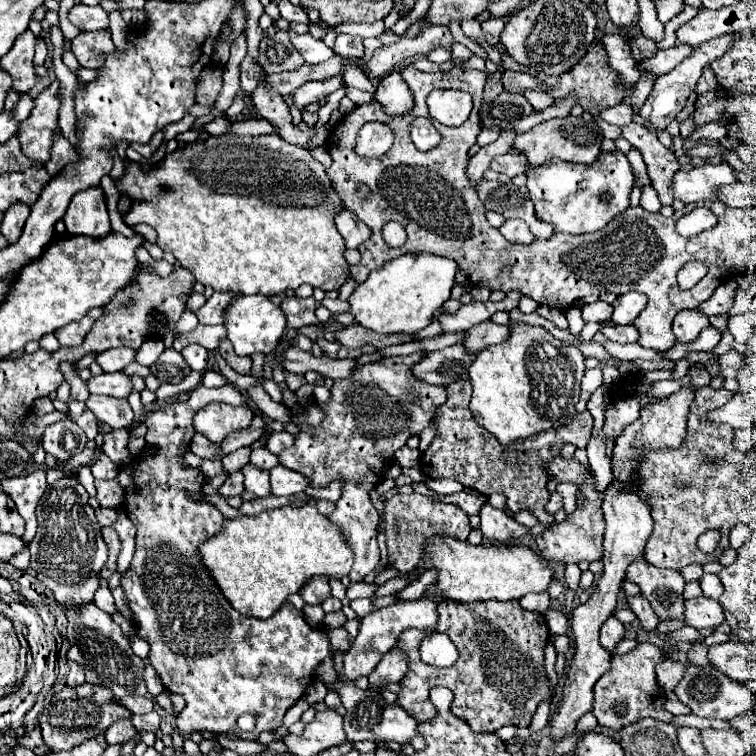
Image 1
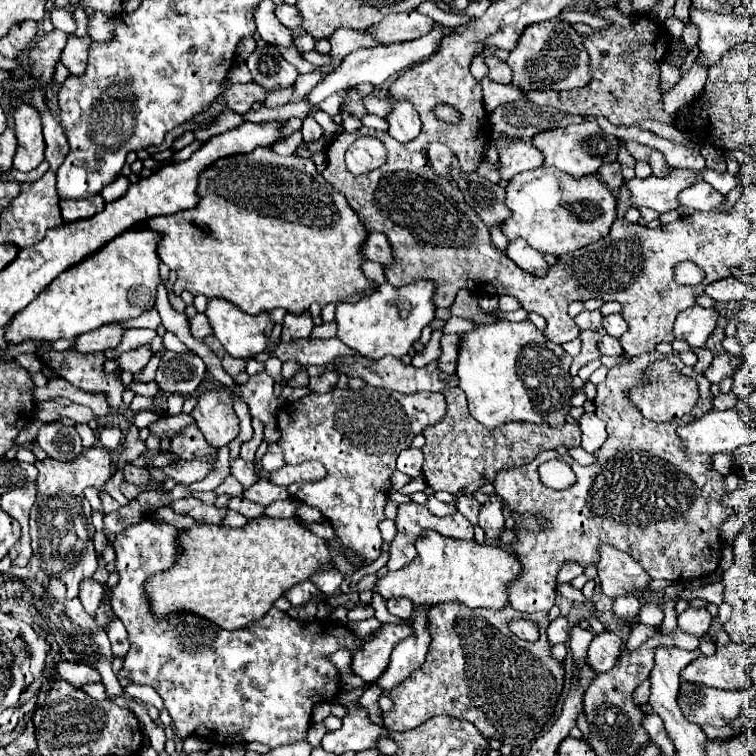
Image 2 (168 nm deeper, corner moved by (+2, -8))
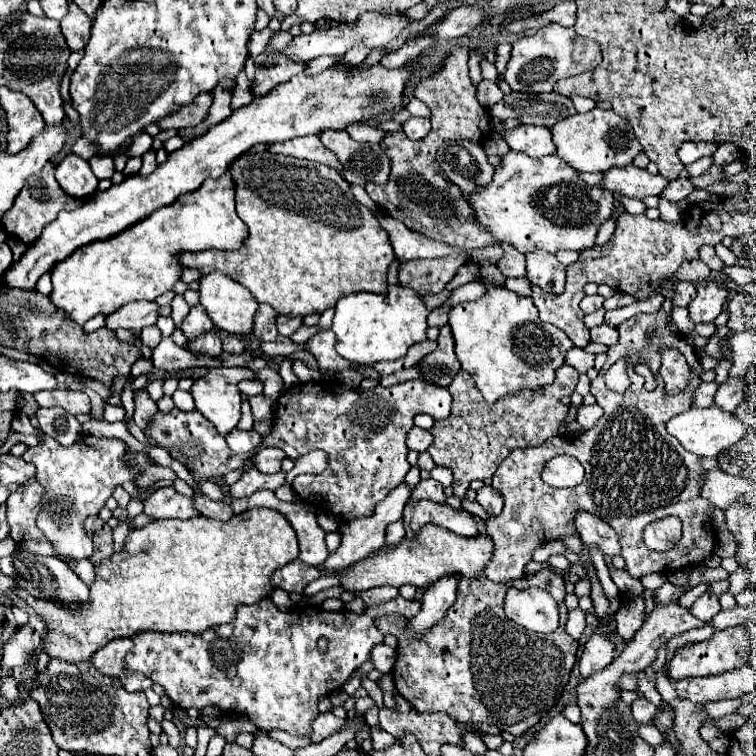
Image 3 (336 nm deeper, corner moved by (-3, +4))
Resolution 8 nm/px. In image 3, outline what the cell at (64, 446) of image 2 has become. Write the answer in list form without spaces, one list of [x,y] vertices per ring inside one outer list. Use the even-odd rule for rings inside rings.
[[[40,408],[36,418],[40,422],[40,430],[46,436],[58,440],[62,446],[74,444],[74,440],[82,434],[80,422],[62,408]]]

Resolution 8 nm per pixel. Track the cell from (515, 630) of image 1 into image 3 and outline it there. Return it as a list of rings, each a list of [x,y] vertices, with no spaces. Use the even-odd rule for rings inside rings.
[[[546,568],[536,572],[534,576],[526,576],[524,580],[518,580],[514,584],[516,588],[544,588],[550,592],[550,596],[558,602],[560,610],[560,626],[552,634],[534,634],[526,632],[524,628],[516,626],[504,612],[504,596],[506,596],[506,584],[496,584],[486,578],[468,580],[462,578],[458,582],[456,602],[446,612],[444,620],[436,624],[434,628],[426,630],[426,634],[420,638],[418,644],[404,644],[404,618],[402,616],[384,616],[376,620],[378,630],[384,634],[396,634],[398,636],[398,658],[392,668],[392,678],[396,684],[396,690],[400,696],[408,700],[412,710],[416,712],[448,712],[456,720],[464,724],[492,724],[498,726],[502,732],[510,732],[512,736],[522,736],[526,730],[536,726],[558,702],[562,696],[562,690],[570,678],[578,642],[570,638],[564,632],[564,624],[568,618],[568,608],[564,606],[564,578]]]

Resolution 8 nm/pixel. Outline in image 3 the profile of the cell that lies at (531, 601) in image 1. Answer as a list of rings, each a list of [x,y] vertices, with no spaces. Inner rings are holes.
[[[664,310],[658,314],[632,316],[618,326],[618,332],[620,340],[616,346],[608,348],[608,360],[590,388],[596,402],[604,408],[604,416],[596,428],[586,430],[580,438],[554,436],[542,446],[514,450],[496,468],[492,486],[504,496],[504,510],[500,516],[486,522],[488,536],[494,542],[494,556],[484,574],[492,582],[508,584],[524,578],[524,566],[532,560],[534,550],[540,548],[544,540],[552,542],[578,534],[574,530],[574,514],[584,510],[606,520],[616,530],[620,536],[626,570],[634,578],[642,578],[648,572],[676,572],[696,566],[714,552],[716,532],[712,526],[712,514],[716,508],[698,496],[698,488],[702,488],[702,476],[706,476],[706,470],[700,464],[702,458],[686,452],[686,448],[682,448],[678,440],[666,432],[666,422],[692,406],[694,388],[698,388],[696,374],[698,378],[702,374],[700,360],[694,348],[686,344],[680,334],[672,334],[668,330],[668,314]],[[664,348],[678,348],[694,370],[694,376],[682,394],[670,395],[664,391],[664,382],[659,374],[660,350]],[[622,356],[629,356],[625,358],[631,387],[626,394],[616,394],[604,384],[604,374]],[[639,360],[645,361],[650,367],[658,382],[656,390],[646,390],[644,377],[634,371],[633,365]],[[558,454],[572,454],[586,468],[586,476],[580,486],[558,490],[542,482],[540,462],[548,462]],[[664,516],[680,516],[682,538],[672,550],[656,552],[644,544],[642,532],[646,524]]]

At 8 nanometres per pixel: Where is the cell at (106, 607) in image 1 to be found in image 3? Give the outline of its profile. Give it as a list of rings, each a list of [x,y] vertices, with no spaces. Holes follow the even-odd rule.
[[[80,560],[72,570],[82,578],[82,582],[84,582],[84,584],[88,584],[88,586],[90,586],[90,584],[94,582],[96,570],[94,570],[94,564],[92,564],[90,560]]]

